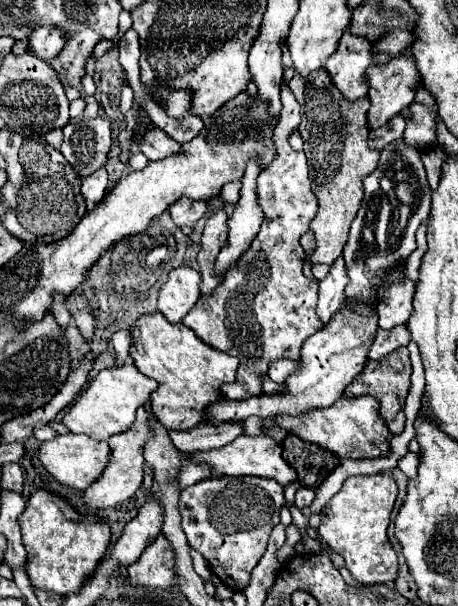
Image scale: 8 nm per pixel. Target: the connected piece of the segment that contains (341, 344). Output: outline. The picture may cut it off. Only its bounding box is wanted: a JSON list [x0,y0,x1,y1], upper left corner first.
[205,300,377,424]

